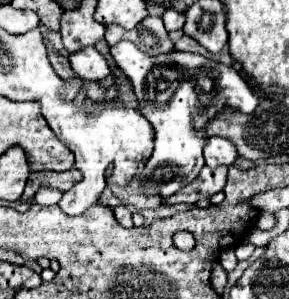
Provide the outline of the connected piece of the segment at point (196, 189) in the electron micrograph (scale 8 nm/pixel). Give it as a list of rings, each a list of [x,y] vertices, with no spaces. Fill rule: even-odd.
[[[204,167],[200,171],[200,175],[192,181],[192,185],[182,187],[178,193],[174,193],[168,201],[164,201],[166,205],[174,205],[174,203],[198,203],[200,199],[210,199],[212,195],[216,195],[218,191],[224,189],[226,185],[226,167],[218,167],[218,169],[208,169]]]

